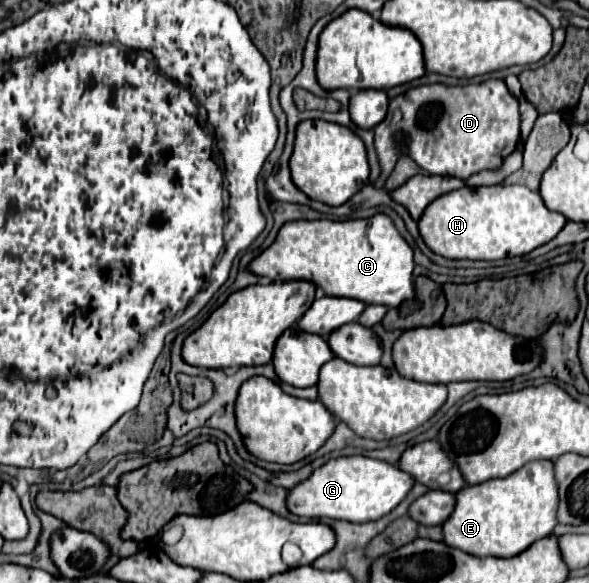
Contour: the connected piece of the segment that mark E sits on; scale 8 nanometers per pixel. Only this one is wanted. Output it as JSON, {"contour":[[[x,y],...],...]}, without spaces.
{"contour":[[[551,460],[527,462],[515,474],[467,486],[455,492],[455,512],[443,522],[443,542],[467,554],[511,558],[535,540],[549,536],[557,524],[557,482]]]}

